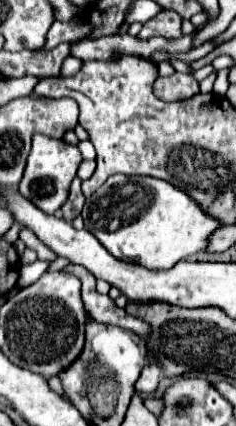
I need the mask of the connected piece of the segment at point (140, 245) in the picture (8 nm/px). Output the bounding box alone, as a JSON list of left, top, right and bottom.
[83,177,219,269]

